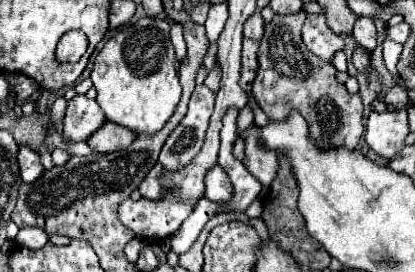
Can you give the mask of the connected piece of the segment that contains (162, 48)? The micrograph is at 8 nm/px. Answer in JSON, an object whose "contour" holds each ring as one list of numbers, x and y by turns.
{"contour":[[142,18,132,26,124,26,124,30,112,36,94,58,90,78,98,92,96,102,108,120,136,134,154,134,172,116,182,94,176,64,168,20]]}

